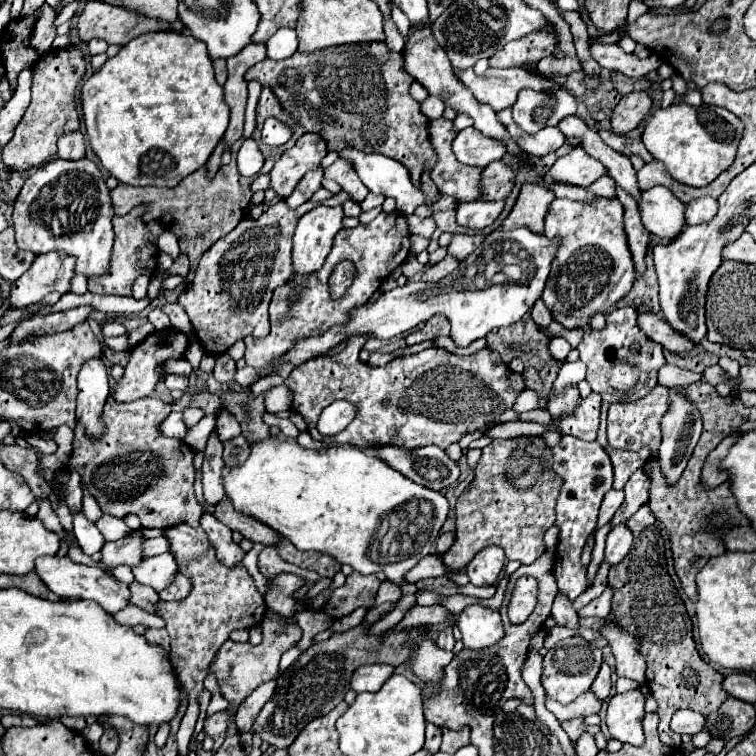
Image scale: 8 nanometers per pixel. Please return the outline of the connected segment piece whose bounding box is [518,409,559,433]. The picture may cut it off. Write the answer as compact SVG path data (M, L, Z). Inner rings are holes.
M535 409L529 412L523 412L519 414L518 420L523 421L523 422L533 421L542 425L547 425L550 431L554 431L554 432L556 431L559 433L559 431L555 429L555 426L553 425L553 419L550 416L548 411Z

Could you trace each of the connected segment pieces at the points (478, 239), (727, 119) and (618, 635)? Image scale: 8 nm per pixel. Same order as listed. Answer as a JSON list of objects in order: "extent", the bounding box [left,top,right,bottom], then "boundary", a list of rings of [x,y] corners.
[{"extent":[447,235,483,261],"boundary":[[[453,235],[447,253],[457,257],[459,261],[463,261],[467,255],[471,255],[481,243],[483,243],[483,235]]]},{"extent":[641,103,741,187],"boundary":[[[673,103],[667,109],[653,111],[645,119],[641,141],[655,159],[665,163],[669,175],[675,181],[689,187],[705,187],[733,163],[741,133],[741,119],[723,107],[707,109],[707,105],[691,107],[685,103]]]},{"extent":[601,623,645,681],"boundary":[[[613,623],[605,625],[601,633],[607,637],[609,647],[615,655],[615,667],[619,677],[629,677],[633,681],[645,681],[645,657],[637,653],[637,643],[633,635],[617,629]]]}]

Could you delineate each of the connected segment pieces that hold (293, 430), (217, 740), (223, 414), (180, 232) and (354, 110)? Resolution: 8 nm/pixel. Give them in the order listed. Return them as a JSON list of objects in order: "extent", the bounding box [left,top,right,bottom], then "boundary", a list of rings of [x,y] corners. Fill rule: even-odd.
[{"extent":[265,413,300,438],"boundary":[[[265,413],[265,421],[269,423],[269,426],[279,427],[282,434],[288,438],[296,438],[300,433],[298,428],[288,418],[278,418],[275,415],[269,415],[269,413]]]},{"extent":[205,711,229,753],"boundary":[[[221,711],[221,713],[215,713],[211,717],[205,719],[205,735],[209,735],[213,739],[213,753],[223,745],[225,741],[225,731],[227,731],[227,721],[229,721],[229,715],[227,711]]]},{"extent":[217,409,241,441],"boundary":[[[227,409],[217,411],[217,435],[221,441],[227,441],[231,437],[241,435],[241,427],[239,427],[237,419]]]},{"extent":[111,149,251,261],"boundary":[[[237,149],[233,153],[233,159],[227,167],[221,167],[217,177],[209,181],[205,177],[205,167],[201,171],[195,171],[193,175],[185,177],[177,187],[165,189],[165,187],[131,187],[125,183],[119,183],[113,193],[111,201],[115,207],[115,215],[127,215],[135,205],[145,205],[143,221],[159,221],[163,219],[165,227],[171,229],[179,237],[181,251],[189,255],[191,261],[199,259],[217,239],[225,237],[233,227],[243,219],[243,209],[251,201],[251,181],[249,177],[241,177],[237,173]]]},{"extent":[259,43,437,187],"boundary":[[[385,43],[337,45],[315,53],[297,51],[283,61],[265,59],[259,63],[259,81],[273,89],[309,133],[321,135],[331,151],[351,143],[361,151],[391,157],[409,169],[419,187],[421,173],[435,167],[437,153],[429,141],[429,121],[409,95],[413,79],[401,63],[401,53],[391,53]]]}]

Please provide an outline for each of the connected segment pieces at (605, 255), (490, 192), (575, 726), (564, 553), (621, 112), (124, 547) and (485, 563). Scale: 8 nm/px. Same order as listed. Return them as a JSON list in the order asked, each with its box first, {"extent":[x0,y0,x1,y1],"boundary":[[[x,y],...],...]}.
[{"extent":[541,197,635,329],"boundary":[[[595,197],[591,203],[577,203],[571,199],[555,199],[545,217],[545,235],[557,243],[557,255],[551,263],[551,273],[545,283],[541,299],[551,309],[553,319],[565,329],[575,329],[581,323],[589,323],[595,313],[605,313],[613,307],[625,293],[629,293],[635,279],[633,257],[629,255],[629,243],[623,229],[623,207],[617,197]]]},{"extent":[481,161,515,201],"boundary":[[[495,161],[487,165],[483,171],[483,197],[481,199],[487,199],[487,201],[505,199],[511,193],[513,183],[515,183],[513,169],[503,161]]]},{"extent":[569,719,599,739],"boundary":[[[571,719],[569,721],[569,739],[579,739],[583,733],[595,735],[599,731],[599,726],[587,725],[585,719]]]},{"extent":[551,435,613,601],"boundary":[[[561,435],[561,441],[551,447],[553,451],[553,471],[563,479],[561,493],[557,499],[557,519],[555,525],[559,527],[559,543],[555,551],[555,579],[559,585],[559,591],[565,593],[571,601],[575,601],[587,587],[587,569],[581,565],[581,553],[587,543],[587,539],[597,529],[597,517],[599,507],[605,497],[605,493],[611,489],[613,483],[613,469],[609,455],[597,441],[581,441],[573,435]]]},{"extent":[611,91,651,135],"boundary":[[[633,91],[625,95],[611,115],[611,131],[615,135],[625,135],[635,129],[651,111],[651,95],[643,91]]]},{"extent":[101,533,143,569],"boundary":[[[135,533],[131,537],[125,537],[125,539],[119,539],[119,541],[113,541],[113,543],[105,543],[103,549],[101,549],[103,563],[109,569],[113,569],[117,565],[135,567],[143,559],[141,543],[143,543],[143,537],[139,533]]]},{"extent":[465,545,505,587],"boundary":[[[489,545],[481,553],[475,555],[475,559],[465,567],[465,571],[467,571],[473,585],[489,587],[489,585],[497,583],[503,567],[505,567],[503,549],[497,545]]]}]

